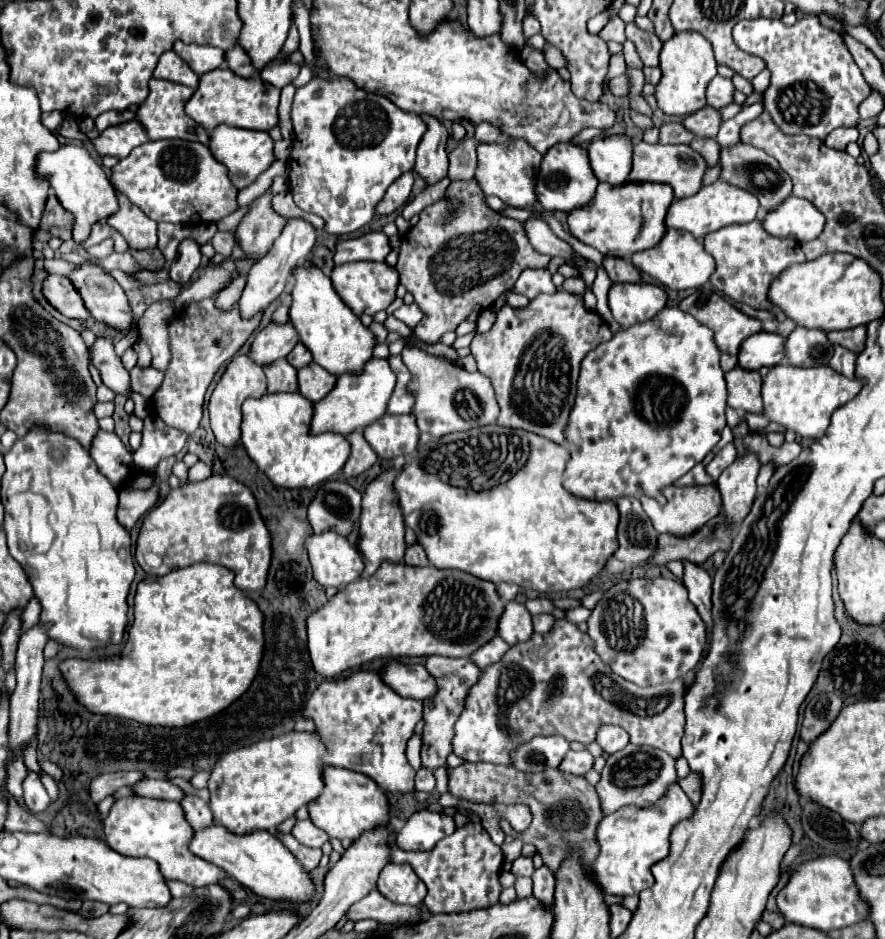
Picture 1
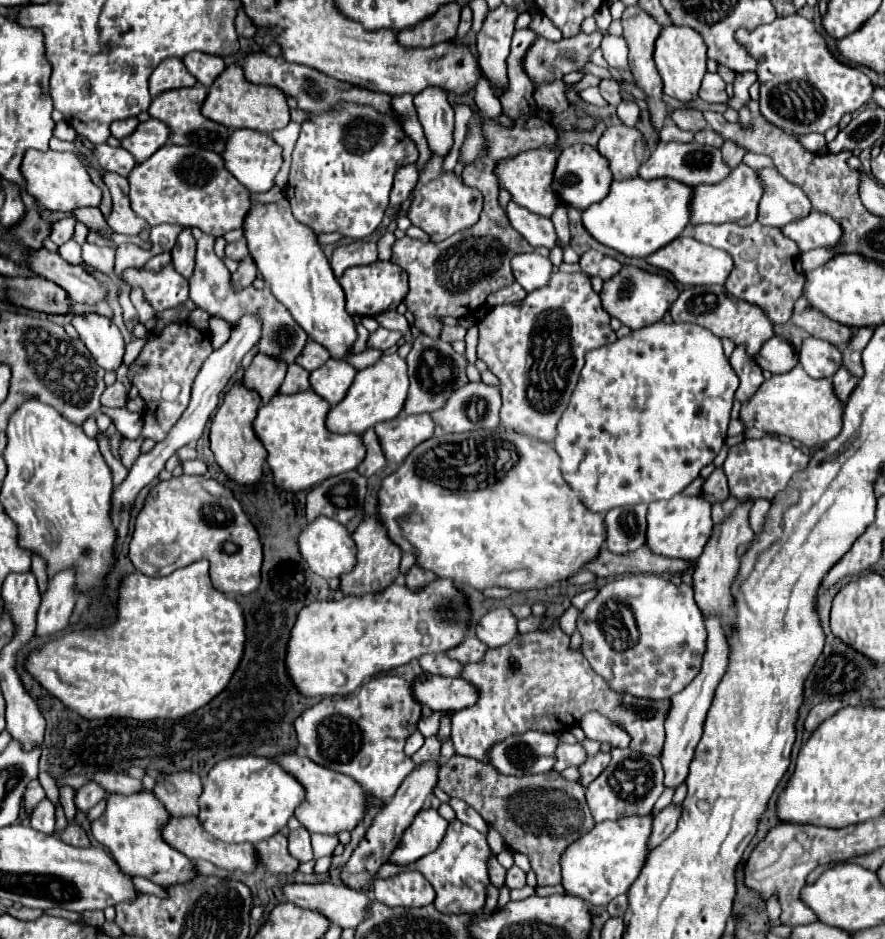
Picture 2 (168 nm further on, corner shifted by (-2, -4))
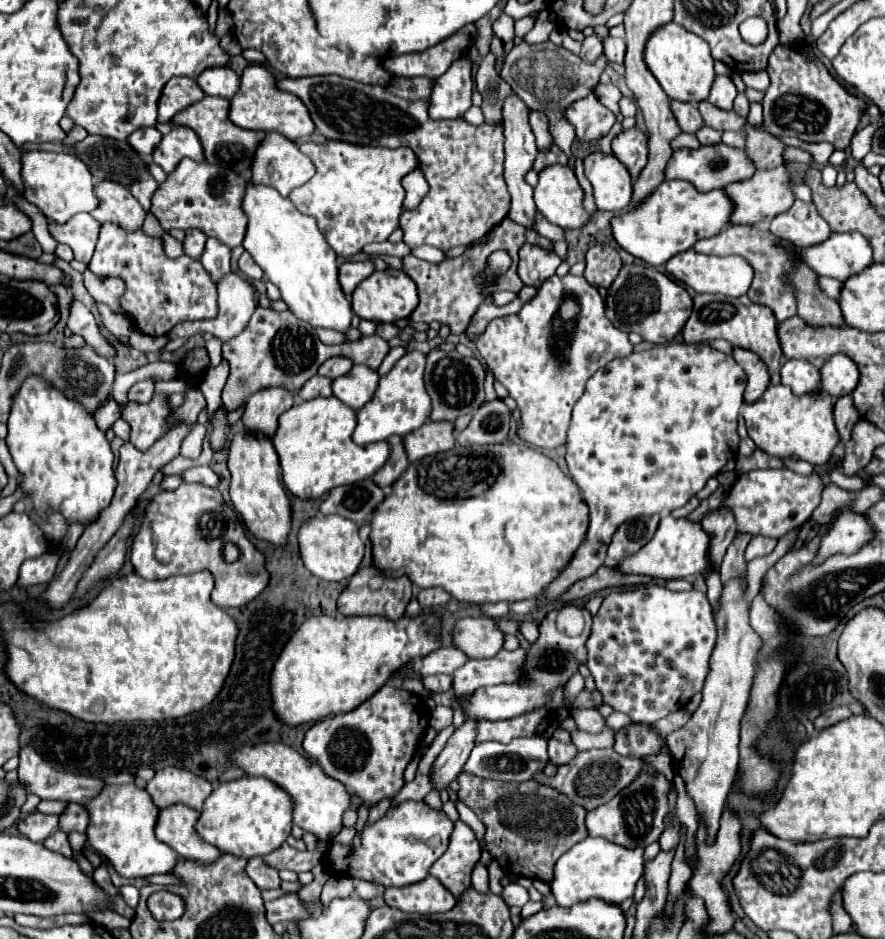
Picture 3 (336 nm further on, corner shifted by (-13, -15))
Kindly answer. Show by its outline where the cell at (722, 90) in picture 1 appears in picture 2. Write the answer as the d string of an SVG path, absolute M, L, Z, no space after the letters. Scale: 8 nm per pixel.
M708 72L702 80L702 86L700 86L700 98L704 98L706 102L728 102L728 94L724 90L724 80L718 76L718 74L712 74Z

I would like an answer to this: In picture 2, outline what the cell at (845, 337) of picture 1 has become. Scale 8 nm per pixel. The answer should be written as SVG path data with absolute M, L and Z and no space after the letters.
M808 306L800 314L794 314L792 322L796 326L800 326L802 330L806 330L808 334L822 338L822 340L828 340L838 348L846 346L846 340L850 340L850 336L852 336L852 330L848 326L830 320L826 314L822 314L820 310L816 310L812 306Z

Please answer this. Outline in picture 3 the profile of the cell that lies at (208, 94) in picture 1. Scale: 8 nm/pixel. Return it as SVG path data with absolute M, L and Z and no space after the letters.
M249 65L243 75L241 75L241 85L237 95L231 99L229 107L229 119L243 129L253 129L253 131L277 131L285 135L291 141L303 141L309 139L313 133L313 121L309 117L307 107L291 93L275 89L275 77L267 67L263 65Z

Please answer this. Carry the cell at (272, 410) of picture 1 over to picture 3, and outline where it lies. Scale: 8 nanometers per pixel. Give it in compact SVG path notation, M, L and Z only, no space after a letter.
M317 397L293 405L279 417L279 427L273 435L273 447L279 455L285 487L299 499L319 499L333 487L355 483L373 477L389 457L385 441L369 443L365 447L351 441L355 429L355 411L335 397Z

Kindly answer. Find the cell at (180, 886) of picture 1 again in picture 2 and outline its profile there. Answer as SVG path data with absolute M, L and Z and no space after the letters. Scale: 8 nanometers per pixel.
M134 876L132 882L134 882L134 886L138 886L138 894L144 894L144 892L162 892L162 886L158 886L158 884L154 884L154 882L146 880L146 878Z

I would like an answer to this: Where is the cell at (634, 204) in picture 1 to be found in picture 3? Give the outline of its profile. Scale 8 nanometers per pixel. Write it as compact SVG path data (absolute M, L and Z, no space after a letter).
M663 181L651 199L645 203L629 205L621 215L611 219L611 231L621 249L631 253L645 263L659 267L665 265L673 255L691 249L699 239L717 235L729 225L733 203L723 191L699 193L687 181Z

